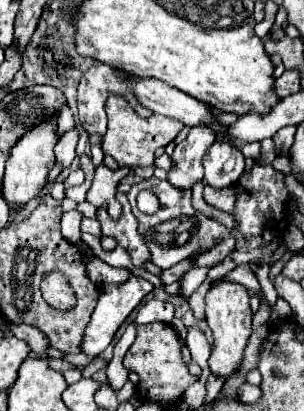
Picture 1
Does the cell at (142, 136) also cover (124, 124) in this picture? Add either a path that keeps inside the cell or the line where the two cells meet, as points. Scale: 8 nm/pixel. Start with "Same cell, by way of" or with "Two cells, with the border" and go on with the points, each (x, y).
Same cell, by way of (133, 133)

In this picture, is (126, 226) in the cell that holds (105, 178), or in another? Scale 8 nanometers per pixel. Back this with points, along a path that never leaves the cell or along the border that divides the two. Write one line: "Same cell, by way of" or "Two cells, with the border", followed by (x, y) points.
Two cells, with the border (98, 208), (107, 207), (108, 214), (113, 219), (119, 219), (123, 208), (116, 198), (117, 194)

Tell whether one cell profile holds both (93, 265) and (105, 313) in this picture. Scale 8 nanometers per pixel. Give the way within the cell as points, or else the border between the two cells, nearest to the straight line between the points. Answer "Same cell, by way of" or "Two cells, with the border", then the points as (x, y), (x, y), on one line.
Two cells, with the border (100, 288), (107, 286), (111, 283), (125, 282), (131, 275)

